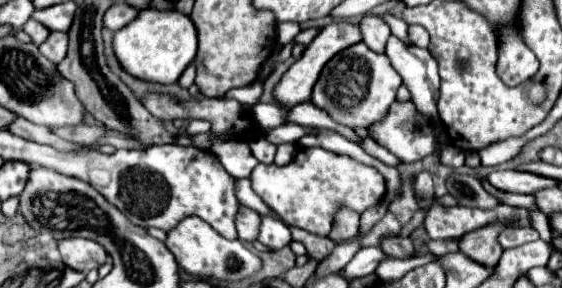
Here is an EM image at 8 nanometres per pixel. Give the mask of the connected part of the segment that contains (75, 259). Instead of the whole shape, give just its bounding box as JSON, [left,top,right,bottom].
[59,238,107,272]

